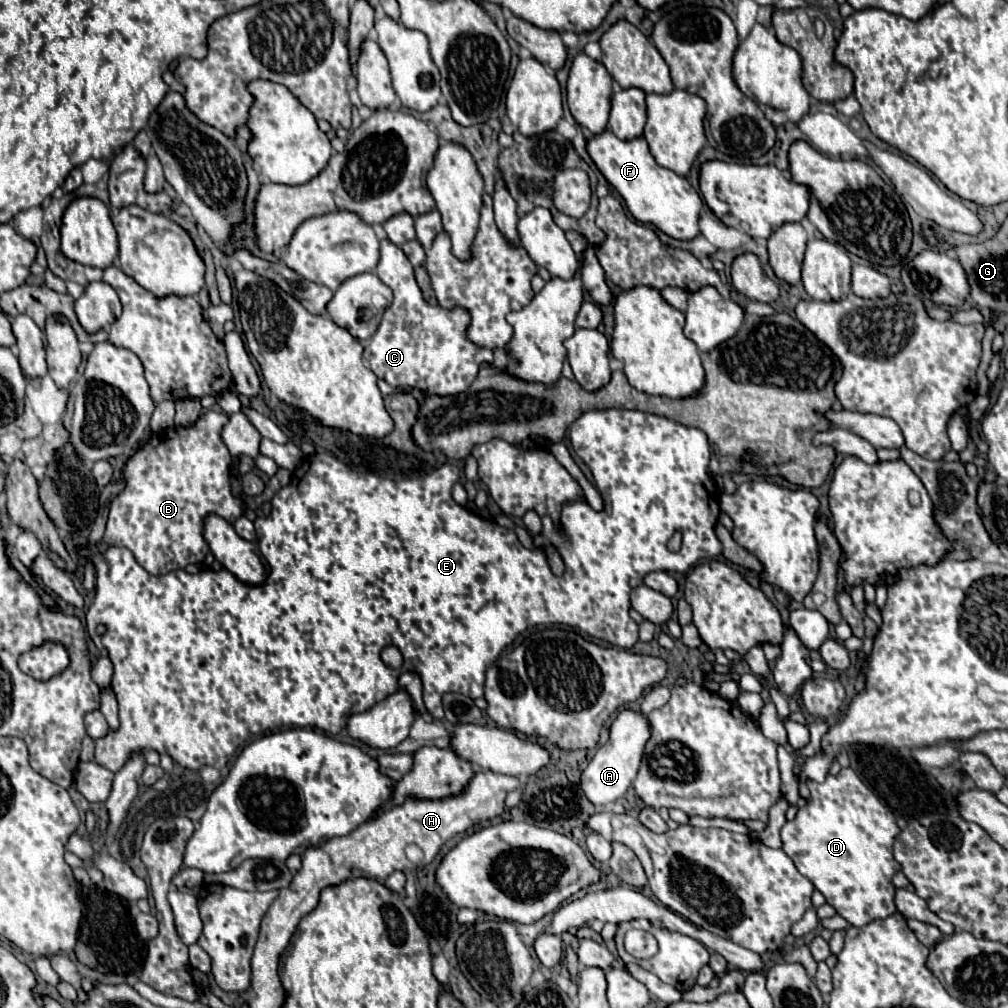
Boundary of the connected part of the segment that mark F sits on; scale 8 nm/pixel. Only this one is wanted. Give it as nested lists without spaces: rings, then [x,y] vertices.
[[[605,129],[603,133],[591,135],[587,139],[587,153],[597,165],[597,169],[603,173],[603,177],[625,199],[627,209],[637,221],[651,223],[675,239],[693,239],[695,235],[699,235],[697,219],[703,207],[699,193],[685,177],[657,165],[643,137],[623,141],[615,137],[611,129]]]

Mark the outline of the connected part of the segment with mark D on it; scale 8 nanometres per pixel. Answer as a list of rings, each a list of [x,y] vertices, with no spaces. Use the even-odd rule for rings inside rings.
[[[853,769],[827,775],[823,783],[809,781],[811,803],[801,807],[793,821],[781,829],[783,851],[791,857],[803,877],[823,893],[851,925],[861,927],[885,919],[897,911],[891,877],[901,869],[893,859],[893,841],[899,833],[895,815],[875,797]]]

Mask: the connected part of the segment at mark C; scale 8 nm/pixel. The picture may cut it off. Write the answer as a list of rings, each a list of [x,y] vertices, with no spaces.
[[[387,237],[381,239],[381,259],[375,273],[391,287],[393,303],[383,313],[375,335],[365,343],[363,357],[371,371],[391,387],[415,387],[429,395],[457,395],[465,391],[475,381],[479,365],[493,361],[493,351],[467,341],[465,329],[469,325],[469,313],[461,307],[447,311],[439,305],[429,305],[415,283],[413,267],[403,249]]]

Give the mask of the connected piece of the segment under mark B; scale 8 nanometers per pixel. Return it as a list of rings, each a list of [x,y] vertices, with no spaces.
[[[209,411],[191,427],[169,427],[153,435],[151,441],[125,463],[127,487],[111,501],[103,541],[107,545],[131,549],[139,565],[151,575],[165,575],[177,569],[185,569],[189,563],[203,561],[205,553],[209,551],[209,545],[203,539],[203,519],[209,513],[219,513],[229,523],[234,523],[245,511],[243,499],[233,497],[229,489],[231,455],[219,435],[225,423],[227,423],[225,413]]]

